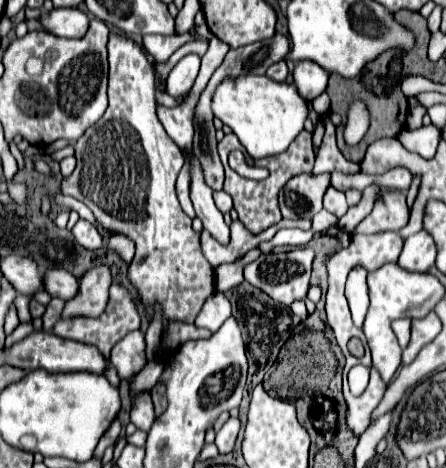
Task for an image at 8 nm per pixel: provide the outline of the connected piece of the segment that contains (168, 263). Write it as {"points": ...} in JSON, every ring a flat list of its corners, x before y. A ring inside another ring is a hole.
{"points":[[110,34,108,42,108,108,106,114,88,128,76,142,76,170,62,180,62,192,74,196,84,202,96,222,112,236,122,234,128,236,136,244,136,254,128,266,128,280,138,292,138,300,144,304,146,318,154,320,154,308,160,304,162,308,162,332,166,332,168,322,186,322,194,324,200,314,206,298,214,292,214,270,208,264,202,248,200,248,200,232,192,230,192,220,182,212,180,202,176,198,176,178,180,168,184,166,184,156,176,142,166,134,164,126,156,116,156,88,152,76,152,64,146,60,142,48,122,36]]}

